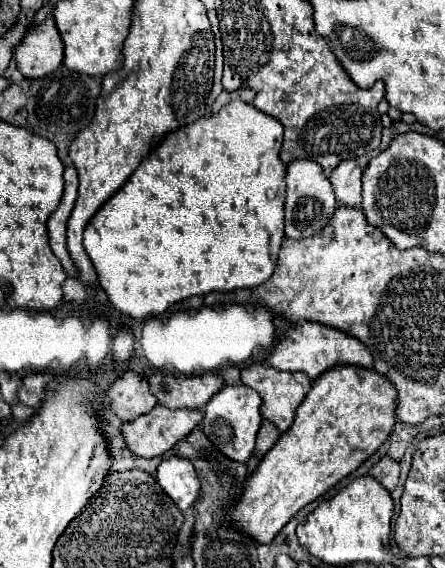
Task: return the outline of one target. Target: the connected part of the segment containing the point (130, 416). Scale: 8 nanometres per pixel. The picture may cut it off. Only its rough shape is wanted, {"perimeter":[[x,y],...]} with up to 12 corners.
{"perimeter":[[133,371],[117,377],[105,395],[121,421],[145,415],[157,403]]}

